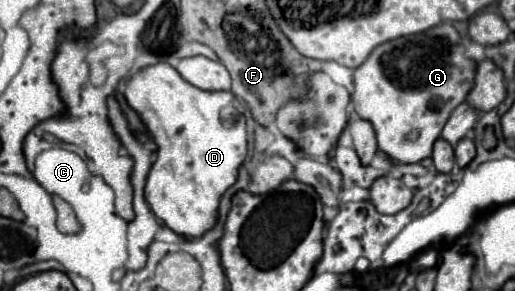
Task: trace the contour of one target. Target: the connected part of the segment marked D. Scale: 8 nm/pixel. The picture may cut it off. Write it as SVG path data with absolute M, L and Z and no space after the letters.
M165 62L145 66L135 72L125 82L125 100L141 116L147 132L157 144L157 160L153 162L147 176L145 200L149 202L157 220L169 226L179 236L203 236L217 222L219 200L225 190L235 184L237 170L247 158L247 126L243 104L231 92L209 92L195 88L193 84L183 80L173 66Z

